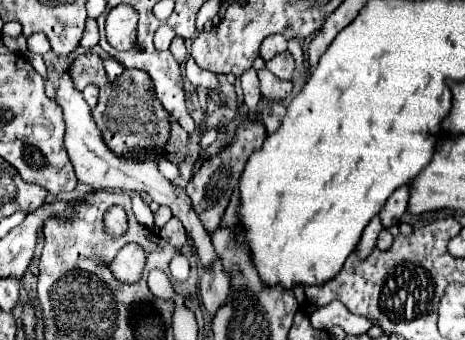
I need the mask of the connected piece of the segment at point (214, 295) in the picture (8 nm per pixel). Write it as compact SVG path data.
M217 262L209 274L201 276L199 296L207 312L215 314L219 306L227 300L227 294L229 294L229 282L227 282L227 276L223 274L221 262Z

